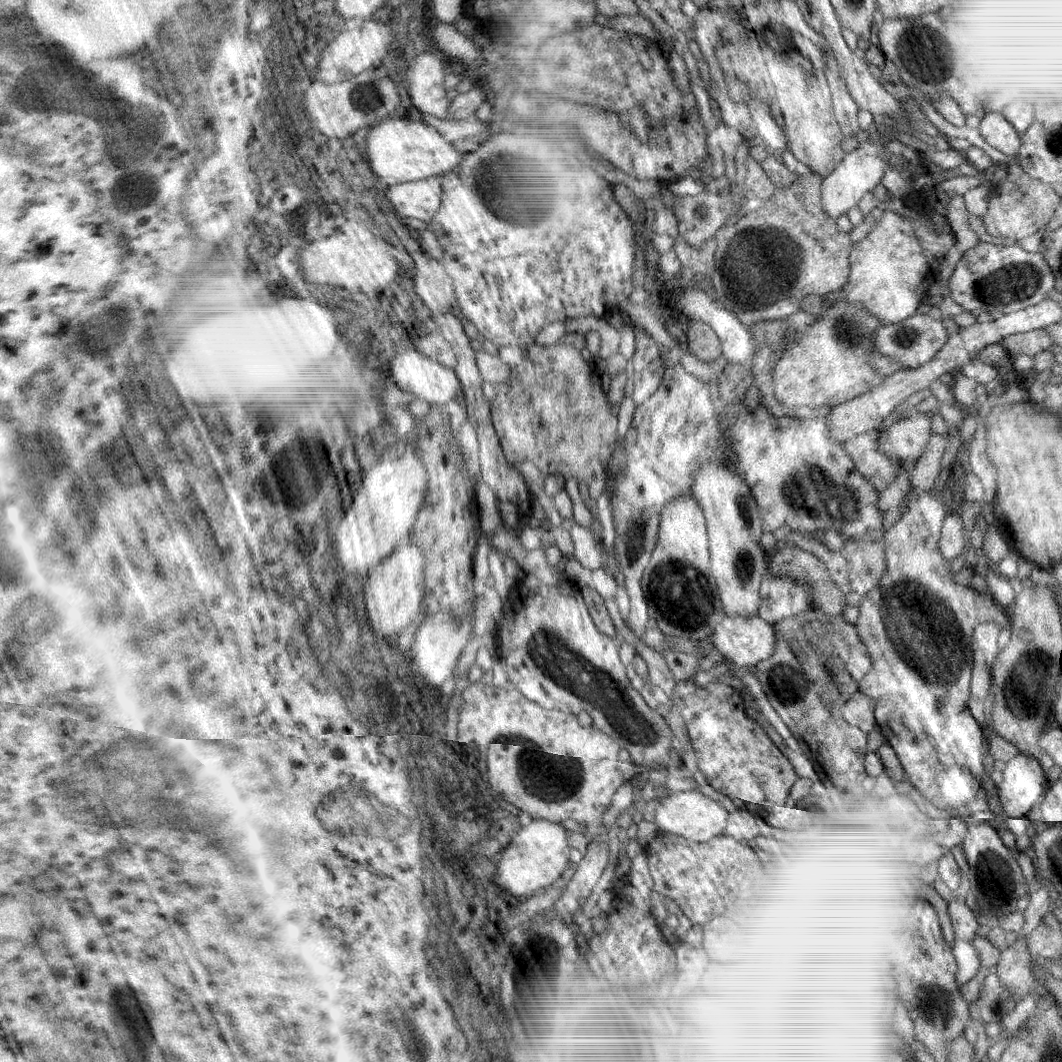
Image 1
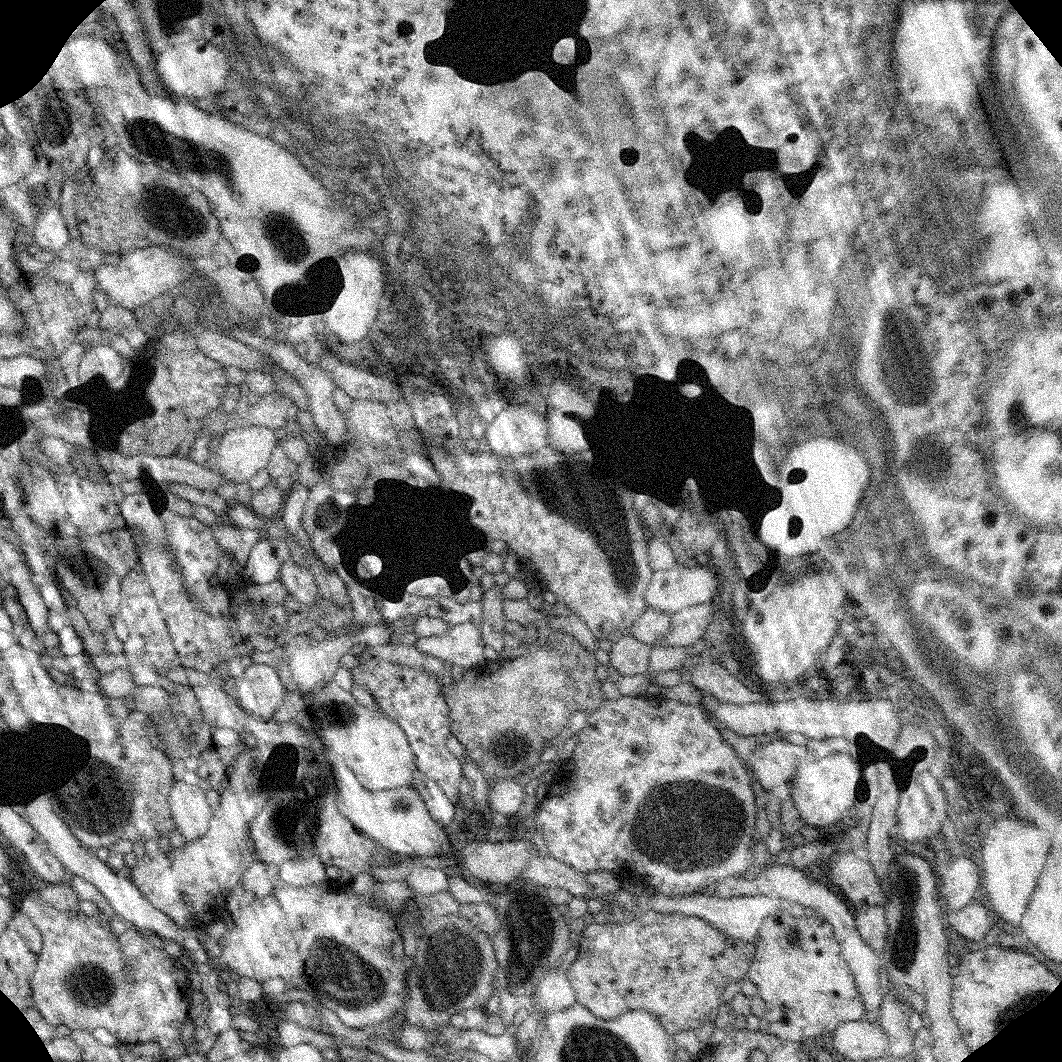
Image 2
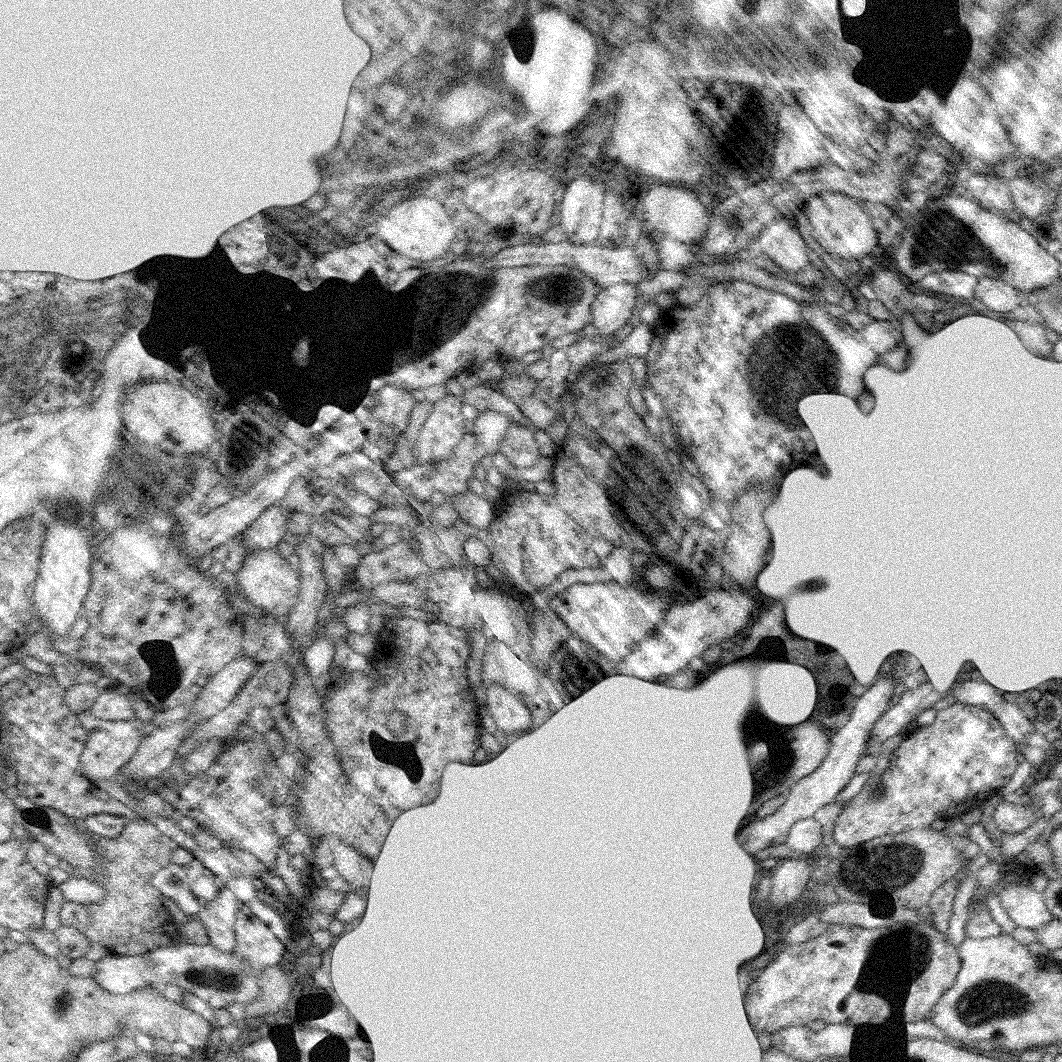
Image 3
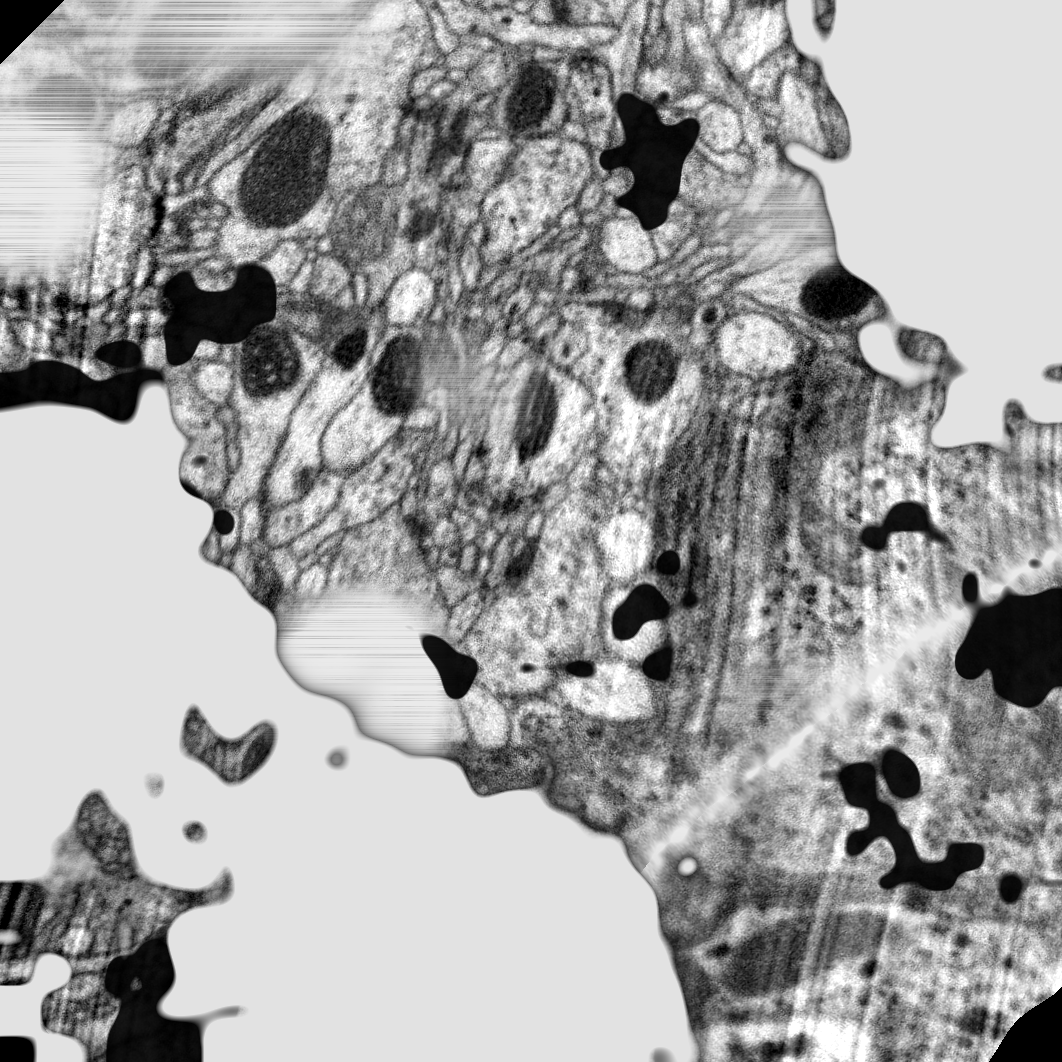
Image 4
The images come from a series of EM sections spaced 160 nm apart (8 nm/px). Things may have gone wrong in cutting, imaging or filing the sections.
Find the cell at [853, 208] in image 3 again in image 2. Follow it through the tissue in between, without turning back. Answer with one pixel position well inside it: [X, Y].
[823, 791]

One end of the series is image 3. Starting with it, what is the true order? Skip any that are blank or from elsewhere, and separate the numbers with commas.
3, 2, 4, 1

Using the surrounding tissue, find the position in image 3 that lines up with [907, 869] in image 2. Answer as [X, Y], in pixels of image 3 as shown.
[950, 239]

